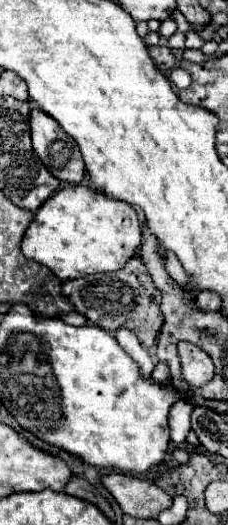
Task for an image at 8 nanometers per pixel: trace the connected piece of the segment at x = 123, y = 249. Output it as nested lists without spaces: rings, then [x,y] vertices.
[[[67,184],[57,190],[37,212],[23,236],[25,258],[45,264],[61,280],[77,280],[89,274],[121,270],[141,244],[141,224],[135,210],[121,200],[93,192],[83,184]]]

